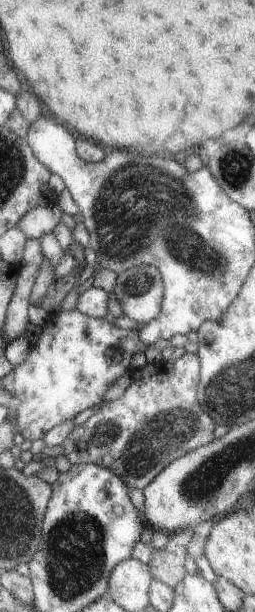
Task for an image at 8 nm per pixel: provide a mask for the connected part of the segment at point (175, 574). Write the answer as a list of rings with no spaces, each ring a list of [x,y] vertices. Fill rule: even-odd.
[[[188,530],[177,531],[169,535],[166,542],[160,549],[154,549],[152,559],[148,562],[153,578],[164,582],[165,585],[175,588],[185,576],[185,555],[187,543],[191,540],[191,533]]]

